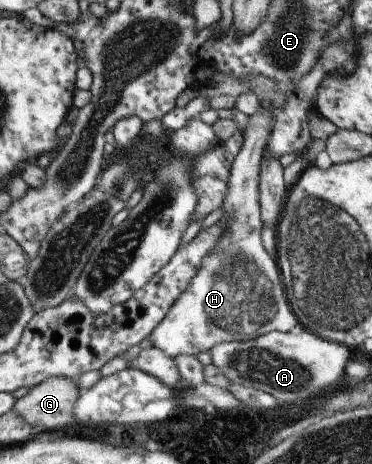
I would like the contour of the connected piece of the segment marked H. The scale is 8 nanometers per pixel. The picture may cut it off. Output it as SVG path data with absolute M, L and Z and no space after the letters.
M260 98L260 111L246 117L243 143L238 154L231 161L227 180L227 193L223 200L222 216L229 217L225 235L217 247L201 262L199 271L189 282L188 288L174 301L164 318L149 334L152 348L162 351L168 358L177 355L196 356L212 347L233 340L250 340L269 332L288 332L297 324L289 309L283 291L281 276L275 261L270 259L260 240L261 220L259 219L258 183L259 166L265 153L266 143L273 127L273 106L269 100Z

